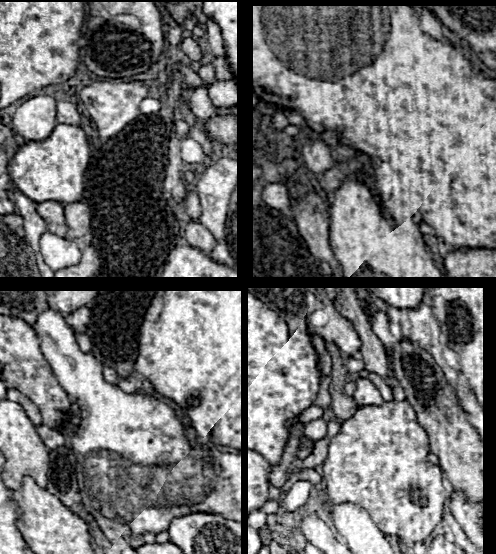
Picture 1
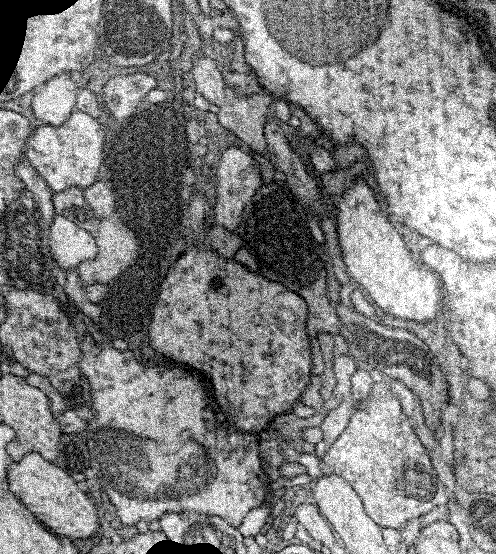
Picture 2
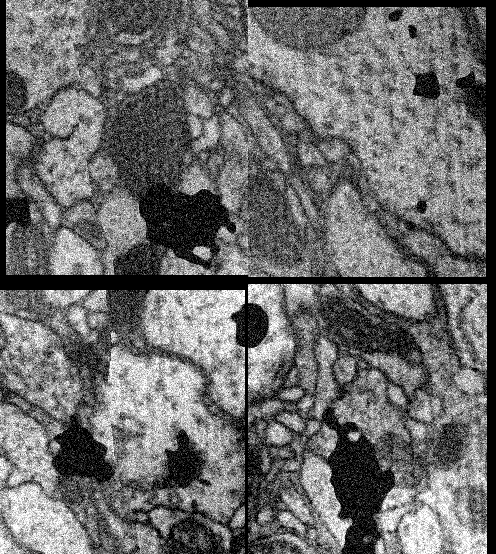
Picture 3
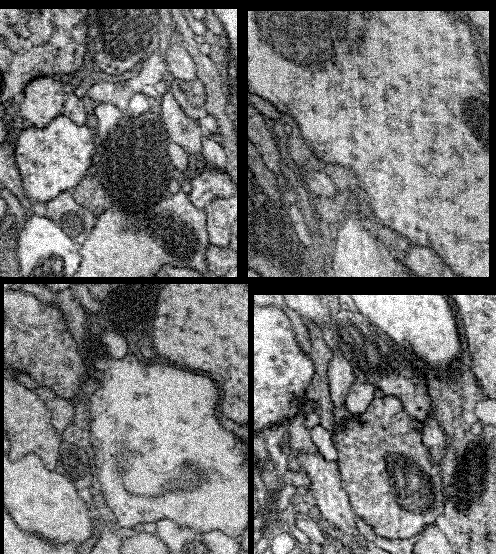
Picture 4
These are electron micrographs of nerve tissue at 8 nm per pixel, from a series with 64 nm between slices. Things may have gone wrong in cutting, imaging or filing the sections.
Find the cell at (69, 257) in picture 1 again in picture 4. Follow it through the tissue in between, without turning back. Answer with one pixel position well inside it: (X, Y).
(42, 241)

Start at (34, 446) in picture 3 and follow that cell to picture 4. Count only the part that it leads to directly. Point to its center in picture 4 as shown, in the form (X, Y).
(17, 409)

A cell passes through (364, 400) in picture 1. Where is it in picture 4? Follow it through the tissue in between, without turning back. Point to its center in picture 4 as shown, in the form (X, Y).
(360, 395)

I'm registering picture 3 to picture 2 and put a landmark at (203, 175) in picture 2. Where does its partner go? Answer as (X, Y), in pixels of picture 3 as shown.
(204, 154)

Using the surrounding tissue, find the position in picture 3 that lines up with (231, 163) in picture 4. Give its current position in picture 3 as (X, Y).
(244, 133)

